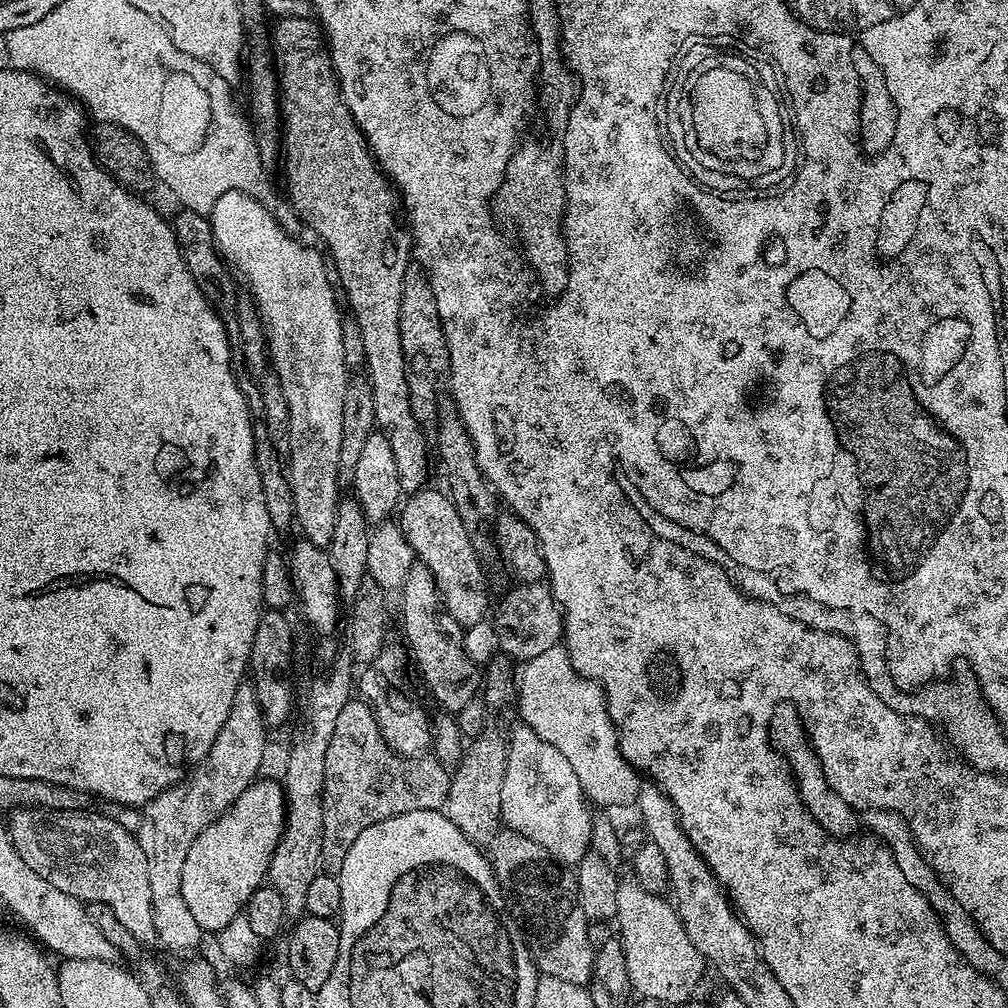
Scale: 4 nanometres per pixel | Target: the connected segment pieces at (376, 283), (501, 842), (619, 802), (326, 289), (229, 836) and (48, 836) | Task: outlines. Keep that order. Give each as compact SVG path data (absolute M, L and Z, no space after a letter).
M311 15L281 16L271 25L270 39L276 58L276 70L280 73L282 168L284 164L288 200L292 203L293 210L324 239L324 244L328 247L327 255L330 257L335 279L338 284L340 279L339 287L342 292L344 287L344 292L348 295L348 304L352 307L351 319L356 320L358 329L362 332L362 345L365 346L363 367L374 390L374 414L377 425L390 442L390 450L394 450L394 463L398 466L401 493L418 492L429 483L430 444L429 441L428 444L424 441L425 429L410 410L406 362L396 321L396 314L402 310L404 279L410 271L410 261L414 256L412 234L402 223L401 217L400 220L396 217L398 193L388 177L381 172L380 165L377 164L371 148L368 147L368 141L364 138L364 131L356 125L342 98L340 82L336 79L335 70L332 69L332 58L325 47L326 37L319 23Z
M511 830L500 832L491 851L493 851L490 852L492 868L496 871L496 887L500 889L506 900L508 896L509 906L507 907L511 915L522 925L537 973L550 978L562 978L565 982L591 985L592 964L596 961L596 949L587 937L589 919L580 905L575 875L565 870L560 861L549 854L546 846L538 846L538 842L530 842L530 838Z
M563 646L543 651L525 663L522 670L524 673L518 676L519 719L570 762L585 796L597 809L631 809L640 793L642 776L622 754L603 688L574 670L568 649Z
M238 190L222 194L222 198L214 202L214 210L210 213L216 249L238 277L239 283L248 287L245 288L247 295L255 300L256 308L260 311L264 333L268 335L270 364L282 382L286 406L290 406L290 450L286 457L286 471L294 494L295 523L298 528L300 524L304 531L301 532L303 539L327 549L334 534L336 505L342 499L342 485L338 478L338 450L342 450L342 398L346 398L350 375L350 369L343 360L344 320L336 305L337 289L330 279L325 257L320 257L314 249L307 248L302 241L284 232L283 226L272 216L275 216L273 209Z
M260 778L214 823L206 826L206 830L202 830L198 838L194 838L194 846L190 846L190 854L186 854L186 862L182 865L182 898L186 898L190 914L194 914L198 926L205 933L219 934L235 916L245 911L254 890L265 883L271 856L284 832L285 817L286 799L283 787L275 779Z
M17 808L11 813L10 819L12 821L7 821L6 827L12 837L12 845L18 854L22 854L22 862L26 862L34 874L42 874L50 886L58 886L62 894L70 894L85 905L102 902L110 906L122 926L130 930L141 946L157 943L154 906L150 902L150 866L146 866L146 854L142 854L142 846L133 829L131 832L123 828L112 816L99 816L96 810L55 812L45 808Z

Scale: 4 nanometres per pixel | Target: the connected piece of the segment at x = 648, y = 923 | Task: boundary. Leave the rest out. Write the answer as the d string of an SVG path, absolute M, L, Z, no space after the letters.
M634 878L621 879L614 920L626 950L626 970L630 970L633 989L648 1000L682 1006L697 995L696 983L704 976L706 961L690 942L690 934L686 934L675 907L666 901L664 896L650 894Z

